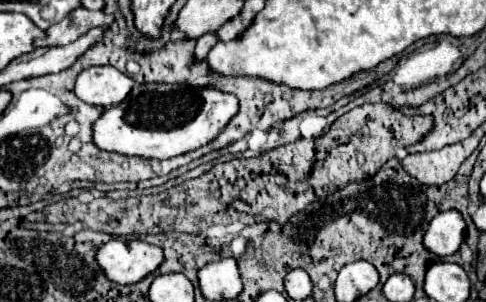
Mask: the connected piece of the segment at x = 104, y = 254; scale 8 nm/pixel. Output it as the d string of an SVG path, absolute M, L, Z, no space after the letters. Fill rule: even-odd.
M110 239L98 249L96 261L110 281L118 285L134 285L164 263L164 253L160 247L138 239Z

